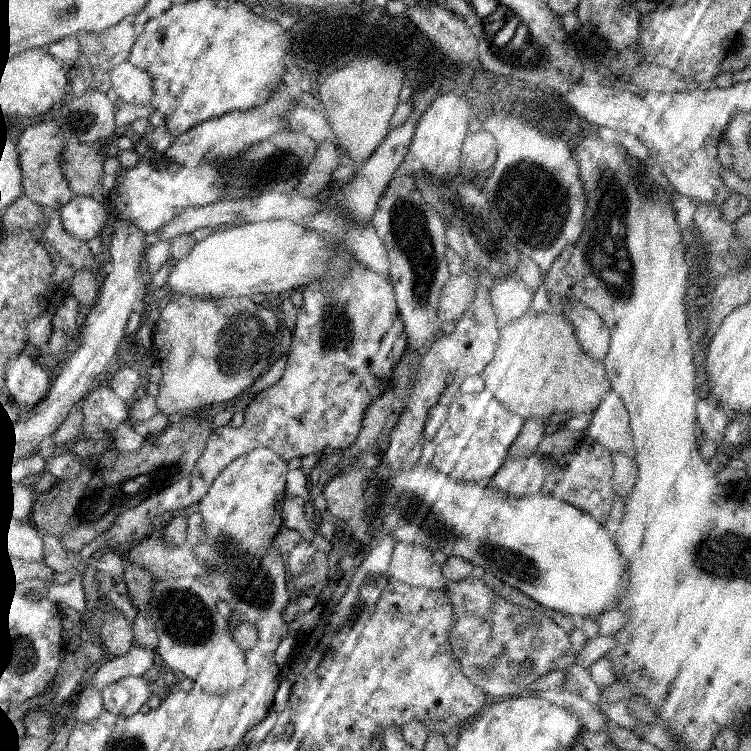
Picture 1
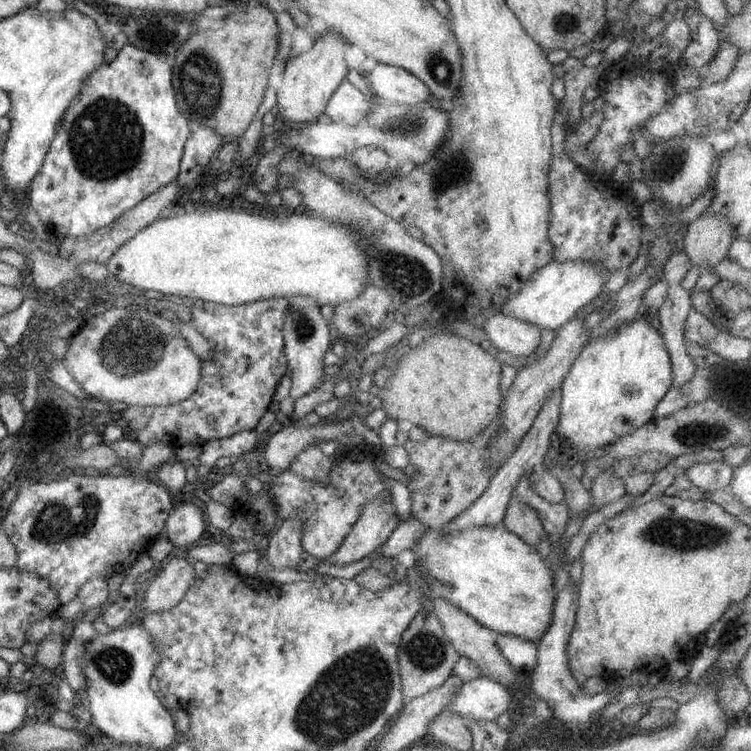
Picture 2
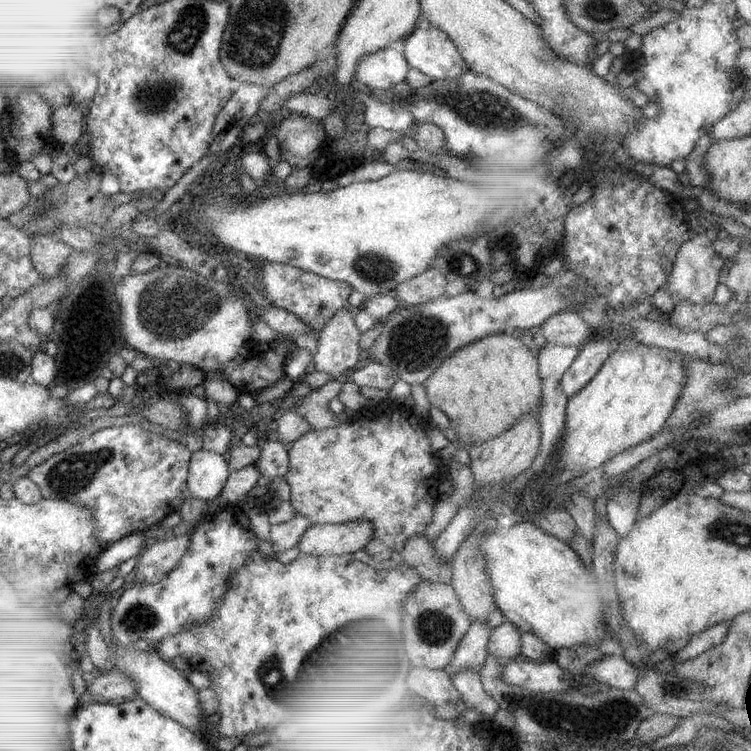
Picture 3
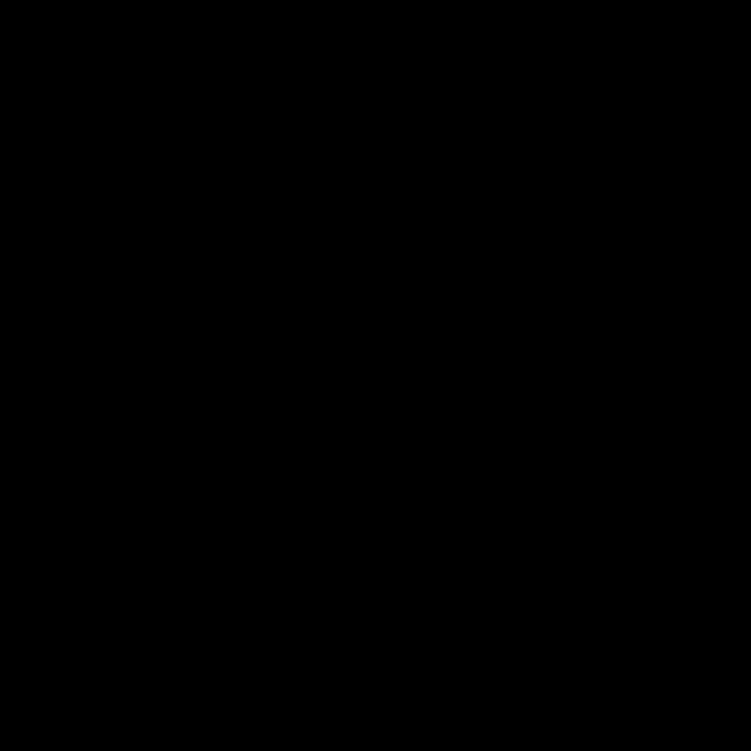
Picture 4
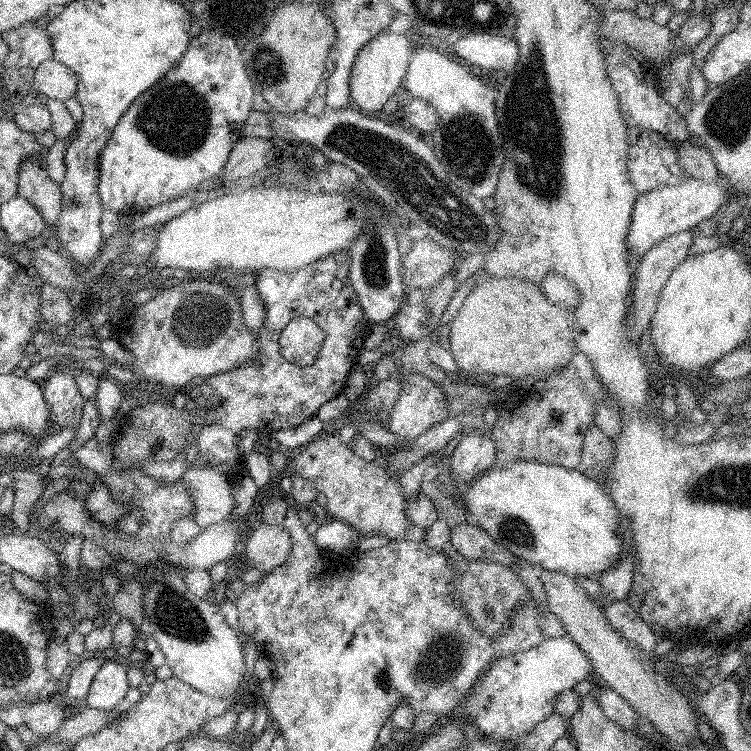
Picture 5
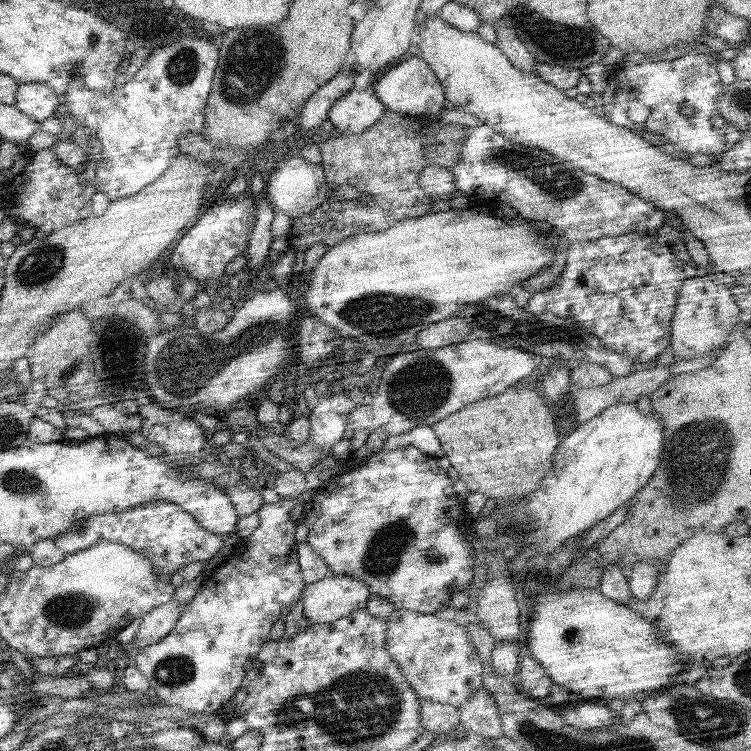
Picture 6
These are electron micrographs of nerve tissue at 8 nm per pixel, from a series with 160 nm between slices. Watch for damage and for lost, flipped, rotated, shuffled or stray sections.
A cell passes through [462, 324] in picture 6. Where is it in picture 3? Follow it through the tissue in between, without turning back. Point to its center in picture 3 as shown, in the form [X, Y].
[429, 286]

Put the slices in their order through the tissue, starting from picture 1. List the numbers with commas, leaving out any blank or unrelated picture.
1, 5, 2, 3, 6

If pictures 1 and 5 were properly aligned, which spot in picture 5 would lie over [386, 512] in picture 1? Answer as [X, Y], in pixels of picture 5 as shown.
[354, 478]

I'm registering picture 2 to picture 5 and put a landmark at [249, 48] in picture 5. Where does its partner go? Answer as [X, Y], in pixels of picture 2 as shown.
[185, 76]

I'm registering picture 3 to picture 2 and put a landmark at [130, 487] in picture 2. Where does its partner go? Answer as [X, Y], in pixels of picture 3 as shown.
[152, 442]

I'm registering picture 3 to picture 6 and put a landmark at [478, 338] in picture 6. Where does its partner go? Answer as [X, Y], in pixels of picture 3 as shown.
[478, 295]

